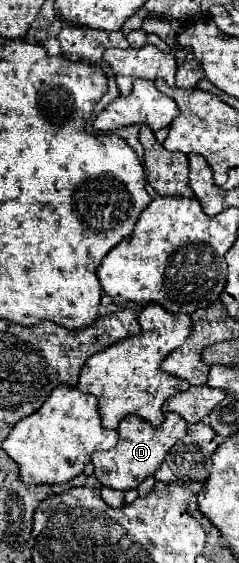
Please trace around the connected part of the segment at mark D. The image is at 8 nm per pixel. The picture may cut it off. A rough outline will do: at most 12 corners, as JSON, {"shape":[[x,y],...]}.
{"shape":[[179,414],[153,428],[121,420],[117,446],[91,462],[101,486],[125,492],[159,470],[187,434]]}

